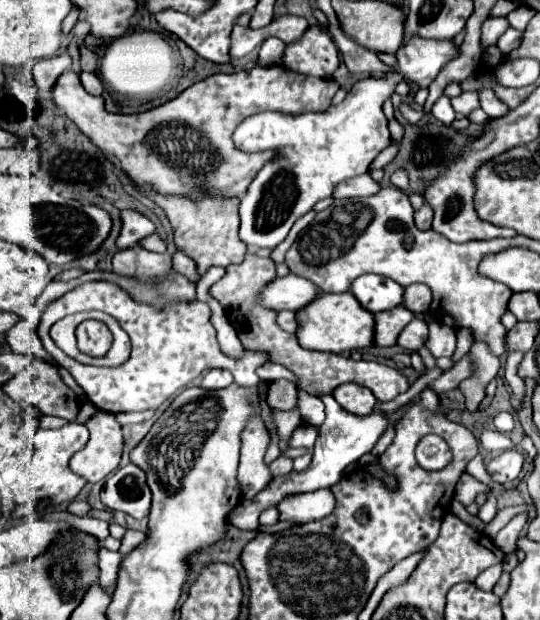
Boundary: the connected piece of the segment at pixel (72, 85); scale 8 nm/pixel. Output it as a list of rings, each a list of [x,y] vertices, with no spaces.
[[[252,67],[236,73],[216,73],[200,83],[194,83],[176,99],[154,107],[146,113],[138,115],[116,115],[108,113],[102,97],[94,97],[84,91],[78,75],[74,71],[62,73],[54,87],[54,103],[60,113],[70,117],[76,127],[106,155],[110,155],[116,165],[134,181],[134,183],[150,183],[164,193],[180,193],[188,197],[198,197],[204,193],[216,193],[224,197],[242,197],[256,177],[256,173],[266,165],[266,161],[274,155],[274,151],[262,153],[242,153],[232,143],[232,133],[236,125],[254,113],[260,111],[282,111],[286,115],[298,115],[308,111],[324,111],[330,107],[330,101],[340,85],[334,79],[322,79],[312,75],[302,75],[290,71],[286,67]]]

